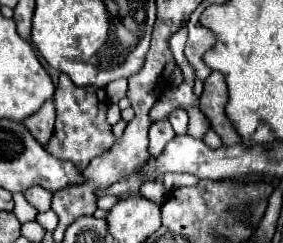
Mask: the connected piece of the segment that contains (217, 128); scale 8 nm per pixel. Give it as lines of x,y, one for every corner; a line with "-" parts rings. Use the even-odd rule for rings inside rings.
212,72
210,74
210,88
206,86
206,80
204,80
204,92
200,96
200,110
210,120
212,130
222,138
222,144
234,146
234,144
240,142
240,138
234,132
234,128
230,126
230,120
226,118
226,112
224,112
226,98
228,98
226,82
224,82
222,74

